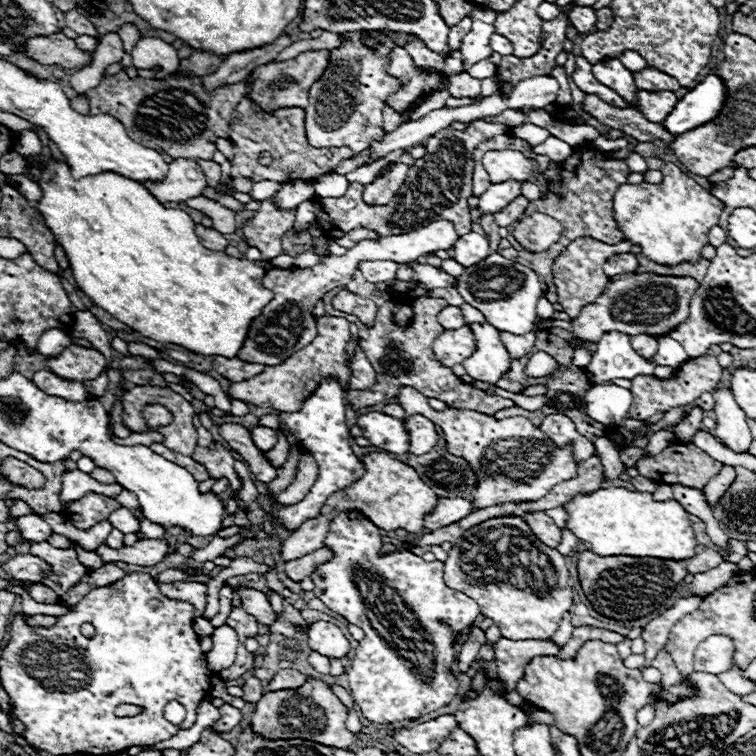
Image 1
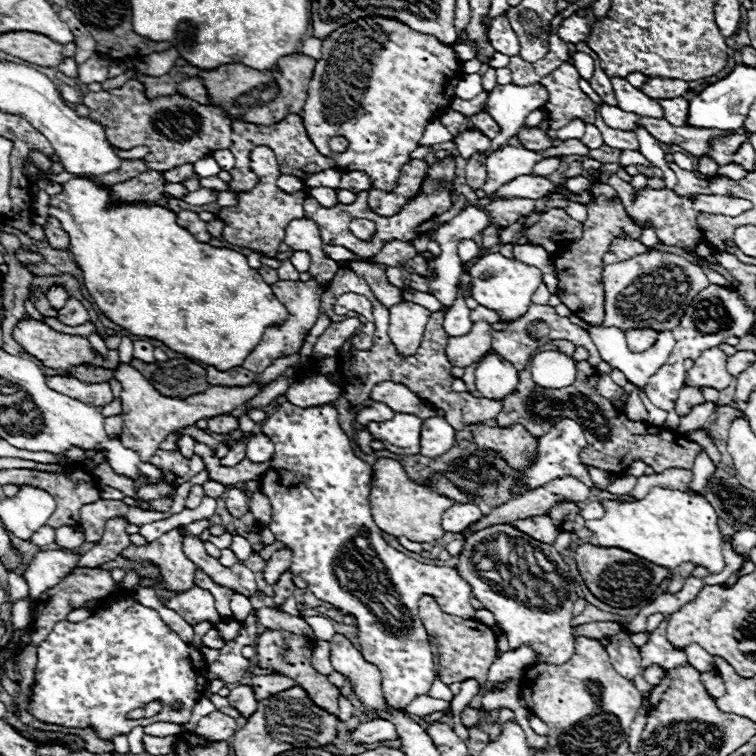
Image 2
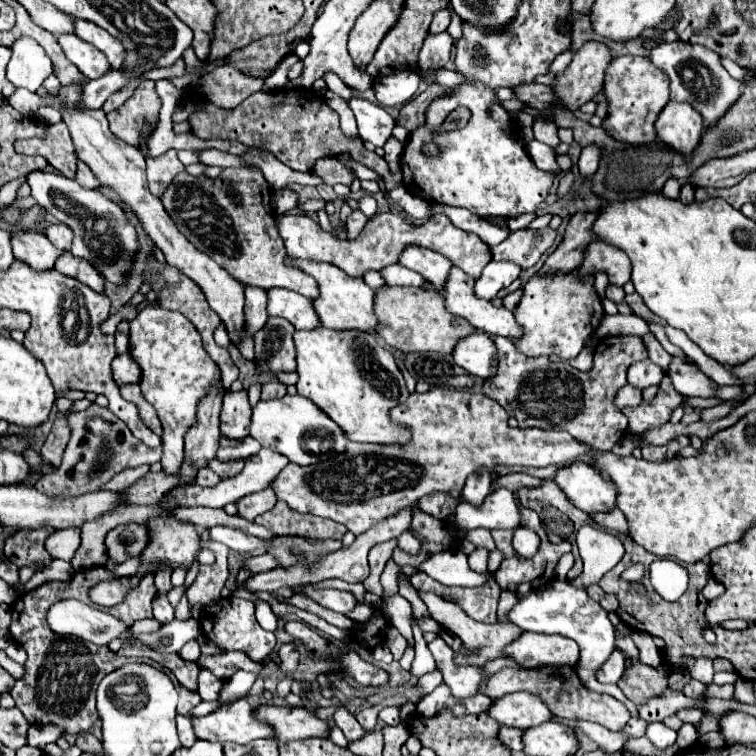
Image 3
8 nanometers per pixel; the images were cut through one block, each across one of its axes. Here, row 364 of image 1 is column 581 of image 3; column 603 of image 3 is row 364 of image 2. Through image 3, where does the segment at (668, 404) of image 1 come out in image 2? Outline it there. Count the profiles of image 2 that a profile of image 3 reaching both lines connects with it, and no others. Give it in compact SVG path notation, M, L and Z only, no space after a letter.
M718 348L706 350L700 358L694 360L694 368L688 370L686 384L704 388L710 386L714 390L722 390L730 384L732 376L726 370L726 354Z

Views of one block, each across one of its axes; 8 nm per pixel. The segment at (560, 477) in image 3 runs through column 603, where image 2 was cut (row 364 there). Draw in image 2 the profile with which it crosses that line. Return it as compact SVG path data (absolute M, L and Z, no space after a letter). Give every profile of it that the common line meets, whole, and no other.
M492 352L480 358L474 376L476 376L476 390L482 392L484 398L502 400L506 394L514 392L518 384L518 370Z

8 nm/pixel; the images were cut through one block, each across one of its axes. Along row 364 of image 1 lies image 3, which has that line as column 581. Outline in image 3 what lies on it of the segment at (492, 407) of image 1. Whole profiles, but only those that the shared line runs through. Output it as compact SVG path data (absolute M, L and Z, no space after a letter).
M608 336L594 350L594 368L592 372L580 372L566 362L550 362L550 358L528 358L516 350L508 338L492 338L498 346L498 374L484 384L484 394L496 400L508 416L518 420L520 428L542 428L542 430L564 430L574 440L586 444L592 450L608 452L616 442L620 442L628 432L628 420L614 404L616 392L626 384L628 366L636 360L646 360L646 348L640 336Z

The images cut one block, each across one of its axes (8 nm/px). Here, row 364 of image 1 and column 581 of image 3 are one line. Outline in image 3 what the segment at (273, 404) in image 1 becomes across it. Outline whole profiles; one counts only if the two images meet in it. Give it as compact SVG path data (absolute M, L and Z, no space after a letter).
M544 272L536 274L524 286L522 302L518 304L514 316L518 324L524 326L524 336L514 340L516 348L526 356L550 356L556 354L564 360L576 358L584 348L586 340L598 328L604 308L598 292L594 290L594 276L578 280L572 272Z

